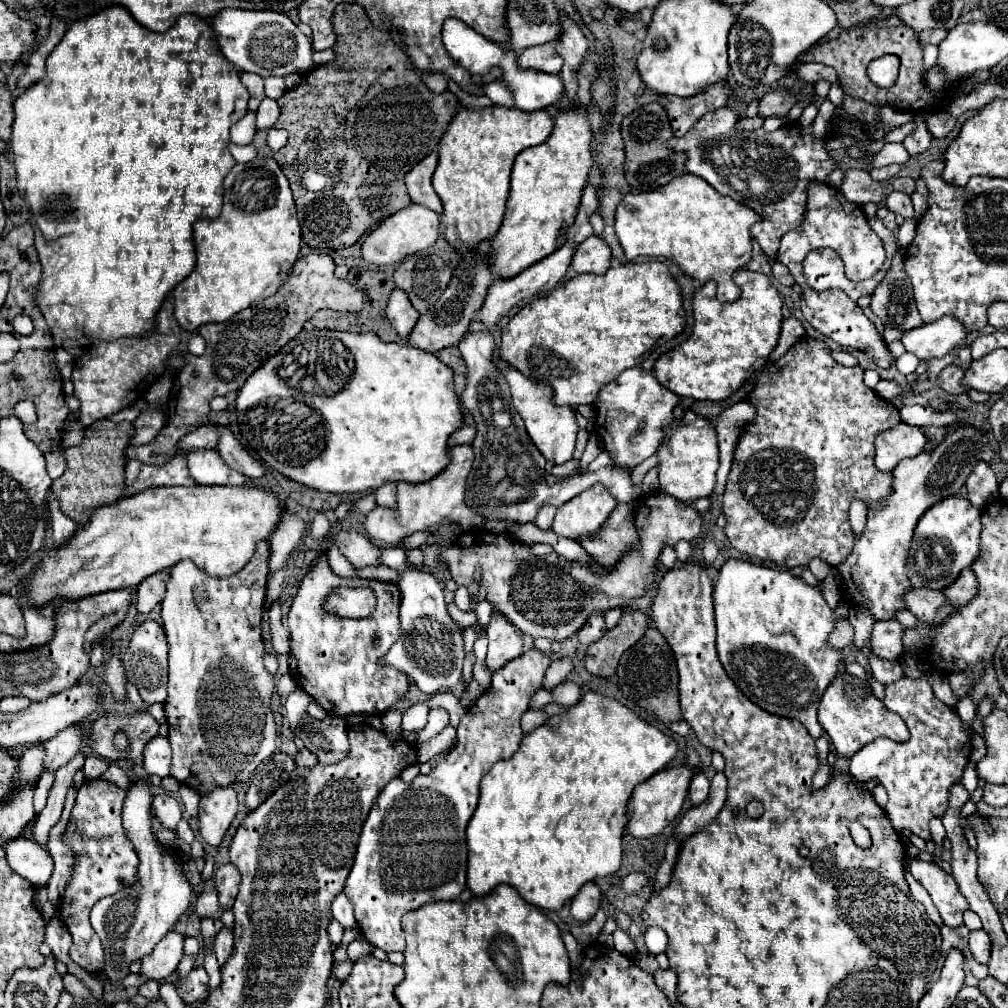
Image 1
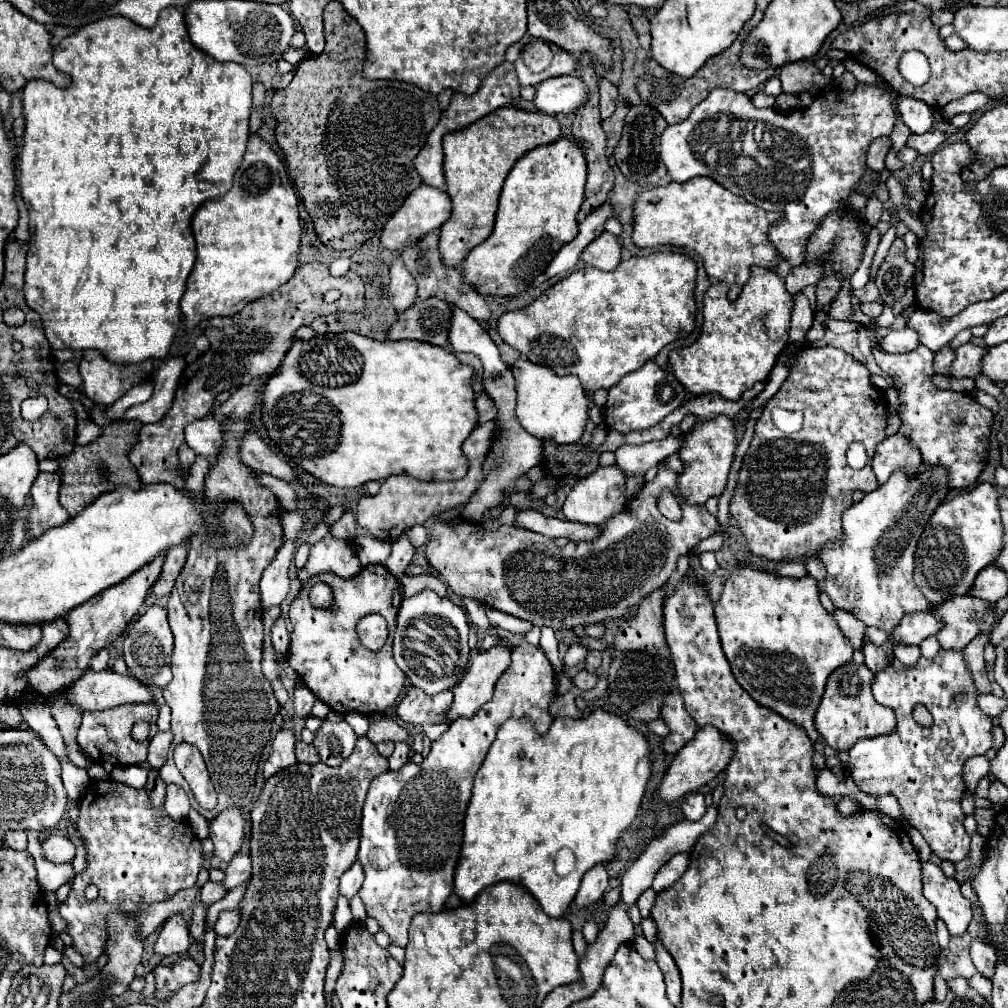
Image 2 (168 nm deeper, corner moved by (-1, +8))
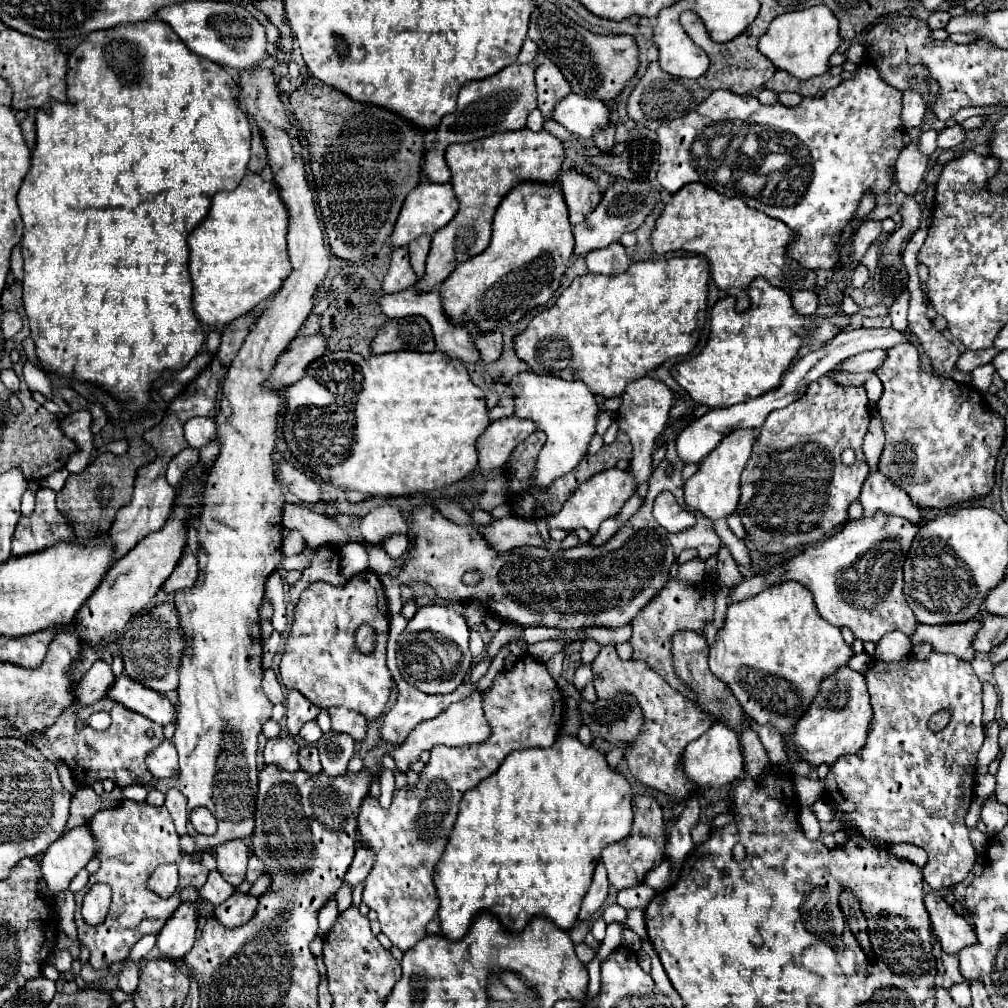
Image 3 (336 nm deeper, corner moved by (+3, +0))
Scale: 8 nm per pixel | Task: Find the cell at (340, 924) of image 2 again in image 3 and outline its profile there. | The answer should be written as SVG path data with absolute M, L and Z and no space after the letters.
M342 884L342 888L336 892L336 900L338 900L340 912L350 908L350 904L352 904L352 886L350 884Z

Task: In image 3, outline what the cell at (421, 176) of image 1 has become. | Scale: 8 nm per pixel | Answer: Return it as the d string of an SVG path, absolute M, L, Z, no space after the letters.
M514 62L490 78L464 84L464 88L458 94L456 112L442 118L442 122L436 130L436 142L424 158L424 176L430 182L436 182L436 184L450 182L450 168L448 168L446 158L444 158L446 148L450 144L472 142L472 140L492 136L496 132L514 132L514 130L526 128L528 114L538 106L536 92L534 92L536 68L538 68L536 62L528 62L528 64Z

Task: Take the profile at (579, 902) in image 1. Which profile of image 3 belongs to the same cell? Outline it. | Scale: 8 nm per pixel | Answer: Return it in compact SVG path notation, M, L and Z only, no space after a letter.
M600 862L600 864L596 866L592 886L590 886L588 894L586 894L584 900L582 900L582 908L580 908L580 914L578 914L580 920L588 920L588 918L592 918L594 914L598 914L598 910L604 906L604 902L606 902L606 898L608 898L608 886L610 886L610 882L608 882L608 876L606 876L606 868L604 868L604 864Z

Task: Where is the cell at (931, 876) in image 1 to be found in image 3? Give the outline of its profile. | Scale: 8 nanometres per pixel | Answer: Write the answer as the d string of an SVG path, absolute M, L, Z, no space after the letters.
M928 892L924 896L924 904L930 916L932 932L940 940L940 946L948 954L958 954L962 948L976 944L974 928L966 922L964 916L956 914L952 906L938 892Z

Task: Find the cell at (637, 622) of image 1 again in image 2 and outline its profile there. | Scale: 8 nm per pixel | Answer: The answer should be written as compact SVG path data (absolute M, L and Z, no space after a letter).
M592 650L588 654L588 658L586 658L586 670L594 674L594 672L600 670L600 666L602 666L602 652L600 650Z

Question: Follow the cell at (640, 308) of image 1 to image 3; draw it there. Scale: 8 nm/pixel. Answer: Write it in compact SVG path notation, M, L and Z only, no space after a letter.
M680 256L632 262L624 274L584 274L560 294L558 302L532 318L530 326L516 336L516 354L534 374L562 380L582 380L596 396L622 396L626 384L656 370L668 358L686 356L700 340L708 306L710 266L704 256Z

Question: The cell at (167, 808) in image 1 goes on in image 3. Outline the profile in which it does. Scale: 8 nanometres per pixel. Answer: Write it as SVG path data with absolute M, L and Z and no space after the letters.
M170 790L166 794L166 808L172 814L172 820L176 824L176 832L180 836L186 834L186 822L188 822L188 812L186 812L186 798L178 790Z

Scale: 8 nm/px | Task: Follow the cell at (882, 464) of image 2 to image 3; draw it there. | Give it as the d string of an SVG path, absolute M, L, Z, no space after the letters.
M874 472L866 478L860 502L864 506L864 516L874 516L876 512L882 512L890 516L902 516L916 526L922 520L920 508L914 508L908 494L902 488L890 484L890 478L880 472Z

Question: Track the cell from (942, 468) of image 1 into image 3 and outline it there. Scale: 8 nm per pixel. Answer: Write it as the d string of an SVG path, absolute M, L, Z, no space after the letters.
M886 514L850 520L840 534L782 562L786 580L804 584L814 594L820 616L836 628L850 628L854 638L862 642L878 642L894 630L912 636L916 618L902 592L902 564L918 528L908 520Z

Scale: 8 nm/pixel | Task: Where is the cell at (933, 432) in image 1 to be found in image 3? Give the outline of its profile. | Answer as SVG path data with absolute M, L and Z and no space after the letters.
M898 344L898 348L890 348L886 350L886 360L882 364L882 368L878 368L878 378L882 380L882 386L884 386L884 392L876 404L878 408L878 414L882 416L882 426L884 426L884 434L886 434L886 444L884 444L884 450L882 450L882 456L880 456L880 462L878 462L878 470L888 476L894 484L898 484L902 490L906 490L906 494L910 496L910 500L914 500L914 504L918 508L948 508L948 506L954 506L954 504L960 504L960 502L968 502L968 500L974 500L974 498L982 498L986 494L990 494L990 490L994 488L994 468L996 468L996 460L998 460L998 454L1000 454L1000 448L1004 444L1004 418L998 416L996 412L988 410L986 406L986 400L984 400L984 394L978 392L974 386L970 384L956 384L954 380L950 378L936 378L932 374L924 374L918 370L918 352L912 344Z

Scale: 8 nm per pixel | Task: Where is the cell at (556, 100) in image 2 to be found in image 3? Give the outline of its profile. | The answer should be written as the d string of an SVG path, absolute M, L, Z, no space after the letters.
M568 94L562 102L558 102L554 120L560 122L574 136L592 140L594 130L598 132L610 124L610 110L600 100Z

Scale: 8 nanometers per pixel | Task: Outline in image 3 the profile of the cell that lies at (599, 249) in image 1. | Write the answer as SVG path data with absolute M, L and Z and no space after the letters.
M614 242L606 248L594 250L586 256L586 266L592 274L608 274L616 276L628 270L630 258L626 254L626 248L620 242Z

